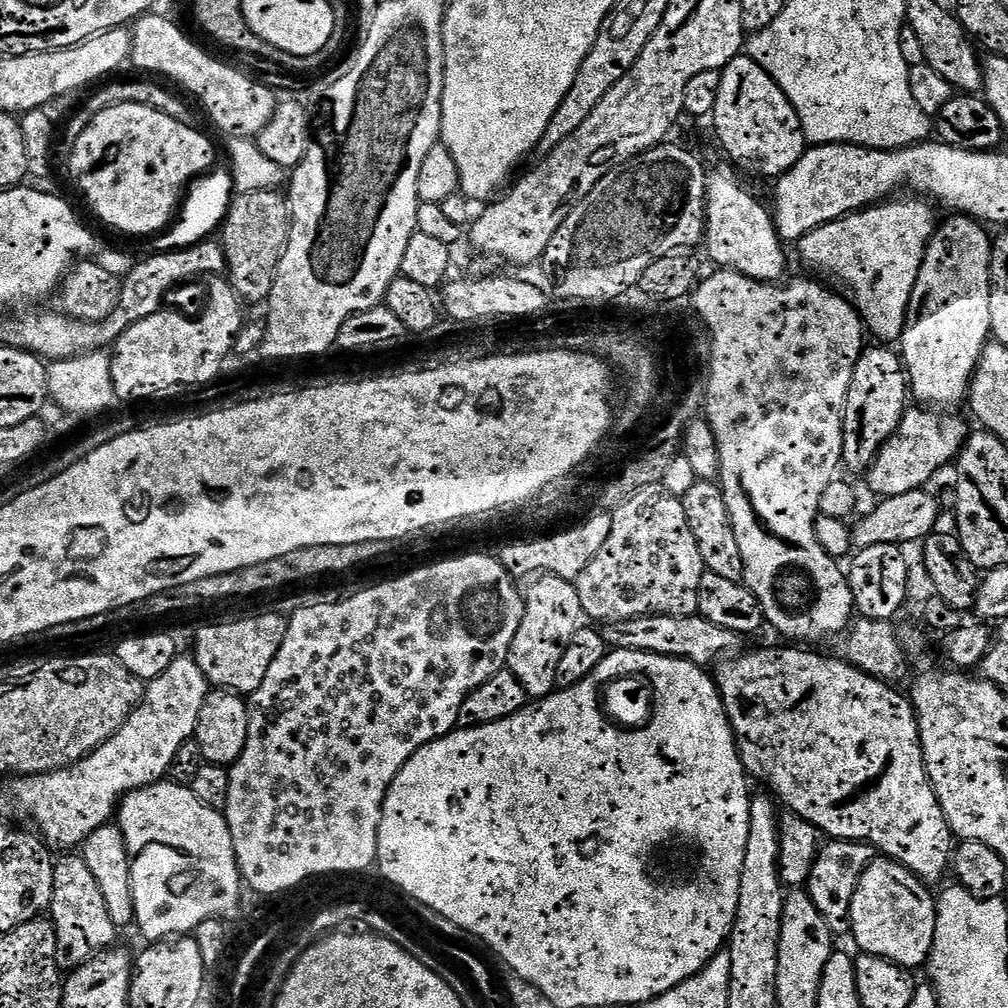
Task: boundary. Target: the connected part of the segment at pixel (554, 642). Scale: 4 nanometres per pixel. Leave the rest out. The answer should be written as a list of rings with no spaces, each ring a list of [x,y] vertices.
[[[544,574],[532,582],[526,588],[522,626],[518,626],[518,634],[514,634],[506,668],[514,674],[514,678],[518,678],[518,682],[522,682],[528,697],[539,702],[557,691],[558,662],[562,662],[564,648],[570,646],[574,634],[585,627],[586,617],[582,610],[582,598],[578,598],[573,581]]]

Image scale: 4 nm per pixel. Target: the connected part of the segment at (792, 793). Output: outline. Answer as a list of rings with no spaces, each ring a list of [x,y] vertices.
[[[800,646],[788,647],[792,648],[764,648],[761,650],[761,652],[751,652],[751,650],[748,650],[735,658],[725,659],[723,663],[721,663],[719,667],[715,669],[715,671],[717,670],[717,672],[714,672],[716,686],[720,689],[720,697],[724,700],[724,709],[728,715],[728,721],[732,723],[732,731],[736,734],[736,749],[740,752],[740,760],[742,763],[744,763],[745,773],[747,773],[747,775],[751,777],[753,781],[761,780],[762,783],[768,784],[769,789],[767,788],[767,791],[771,793],[771,795],[775,797],[775,799],[779,801],[783,807],[785,804],[786,807],[784,808],[787,809],[789,813],[796,813],[806,822],[818,828],[825,837],[831,838],[832,840],[851,840],[853,842],[863,842],[865,845],[871,846],[873,849],[876,847],[877,850],[880,851],[877,853],[883,854],[885,857],[887,857],[887,859],[897,860],[898,863],[903,866],[903,868],[909,868],[913,874],[920,877],[920,879],[925,882],[933,882],[932,880],[938,879],[939,876],[943,874],[944,867],[946,867],[947,864],[949,867],[950,857],[954,852],[954,837],[952,835],[952,831],[950,831],[948,828],[948,823],[944,817],[944,811],[938,802],[938,798],[934,794],[932,783],[928,777],[928,771],[924,765],[924,751],[920,745],[920,724],[916,721],[916,712],[912,709],[911,699],[909,699],[905,693],[903,696],[902,693],[895,692],[895,690],[892,689],[895,687],[893,687],[891,683],[882,681],[878,679],[877,676],[868,675],[868,673],[864,672],[861,668],[856,667],[855,664],[849,662],[847,659],[841,658],[841,660],[835,660],[835,658],[832,656],[819,656],[819,654],[816,652],[803,652],[803,650],[800,649],[803,647]]]

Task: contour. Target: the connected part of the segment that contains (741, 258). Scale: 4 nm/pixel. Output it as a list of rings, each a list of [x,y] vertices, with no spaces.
[[[732,172],[709,173],[705,185],[704,247],[717,267],[764,283],[781,281],[786,272],[785,245],[777,234],[773,213],[744,187]]]

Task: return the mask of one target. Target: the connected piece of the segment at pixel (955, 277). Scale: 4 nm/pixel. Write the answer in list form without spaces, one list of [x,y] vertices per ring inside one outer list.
[[[967,214],[949,217],[933,232],[920,267],[916,291],[921,297],[928,296],[924,300],[924,313],[905,327],[902,337],[902,359],[910,392],[924,406],[956,404],[969,395],[972,374],[992,336],[990,298],[994,244],[992,248],[989,229]]]

